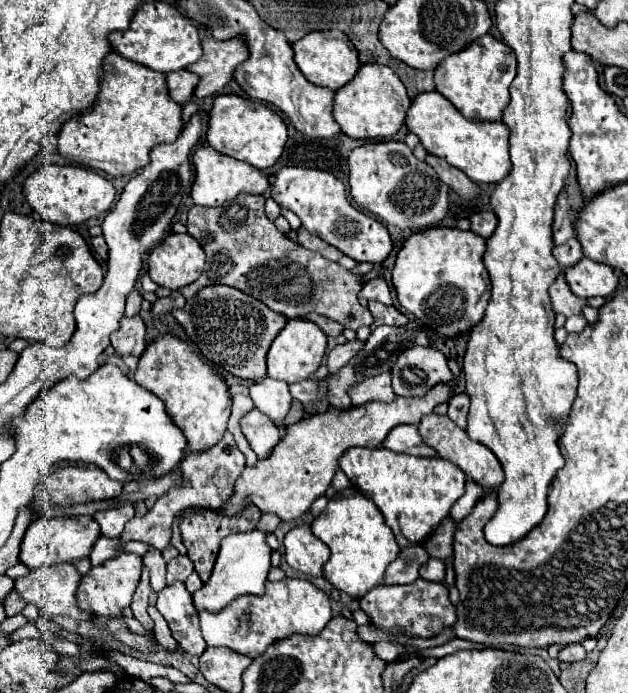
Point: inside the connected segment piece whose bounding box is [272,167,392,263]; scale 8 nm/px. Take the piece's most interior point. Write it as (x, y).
(317, 197)

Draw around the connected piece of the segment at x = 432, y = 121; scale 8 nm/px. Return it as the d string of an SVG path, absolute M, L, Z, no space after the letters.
M438 91L420 93L406 115L408 129L418 135L430 155L436 155L464 171L476 183L500 183L508 175L508 135L510 129L502 121L470 121L446 101Z

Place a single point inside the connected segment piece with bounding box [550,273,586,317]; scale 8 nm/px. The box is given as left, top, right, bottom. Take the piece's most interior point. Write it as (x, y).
(564, 301)

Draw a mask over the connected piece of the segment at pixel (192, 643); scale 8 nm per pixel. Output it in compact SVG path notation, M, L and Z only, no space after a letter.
M174 581L172 585L164 587L158 593L156 609L166 619L178 647L188 655L202 655L206 643L200 635L198 611L194 609L192 595L186 591L184 583Z

